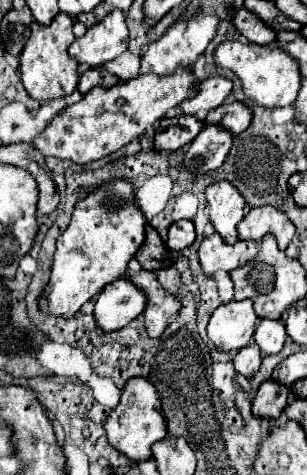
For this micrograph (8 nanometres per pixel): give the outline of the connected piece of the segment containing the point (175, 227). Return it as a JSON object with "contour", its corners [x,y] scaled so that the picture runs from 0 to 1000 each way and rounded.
{"contour":[[[580,463],[580,472],[567,467],[547,484],[547,505],[541,518],[554,526],[593,531],[599,522],[612,522],[632,509],[632,472],[625,463]]]}

